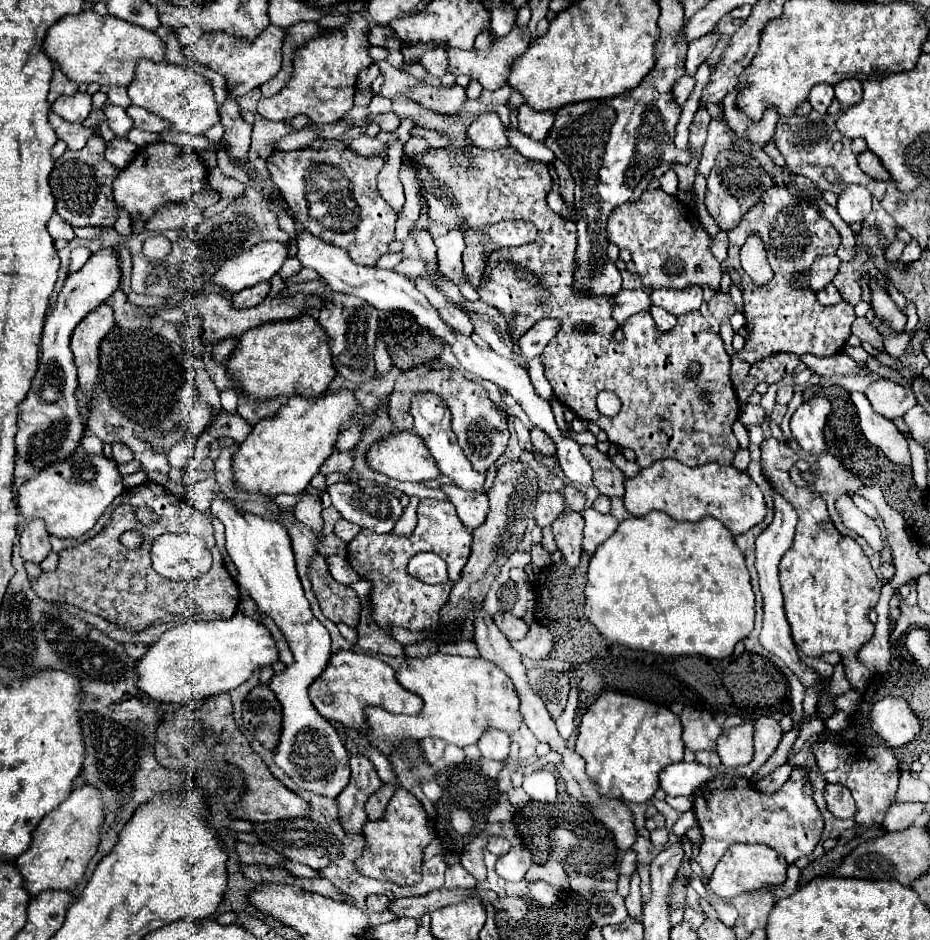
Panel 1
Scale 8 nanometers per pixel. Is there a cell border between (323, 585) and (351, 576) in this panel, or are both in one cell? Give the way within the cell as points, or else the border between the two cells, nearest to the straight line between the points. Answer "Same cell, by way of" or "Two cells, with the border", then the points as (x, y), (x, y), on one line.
Two cells, with the border (327, 557), (329, 571), (330, 574), (333, 576), (333, 579), (337, 580), (340, 584), (350, 585)

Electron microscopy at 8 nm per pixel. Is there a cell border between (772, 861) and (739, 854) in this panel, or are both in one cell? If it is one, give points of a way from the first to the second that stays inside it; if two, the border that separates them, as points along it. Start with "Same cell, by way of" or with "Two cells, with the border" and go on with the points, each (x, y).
Same cell, by way of (755, 858)

